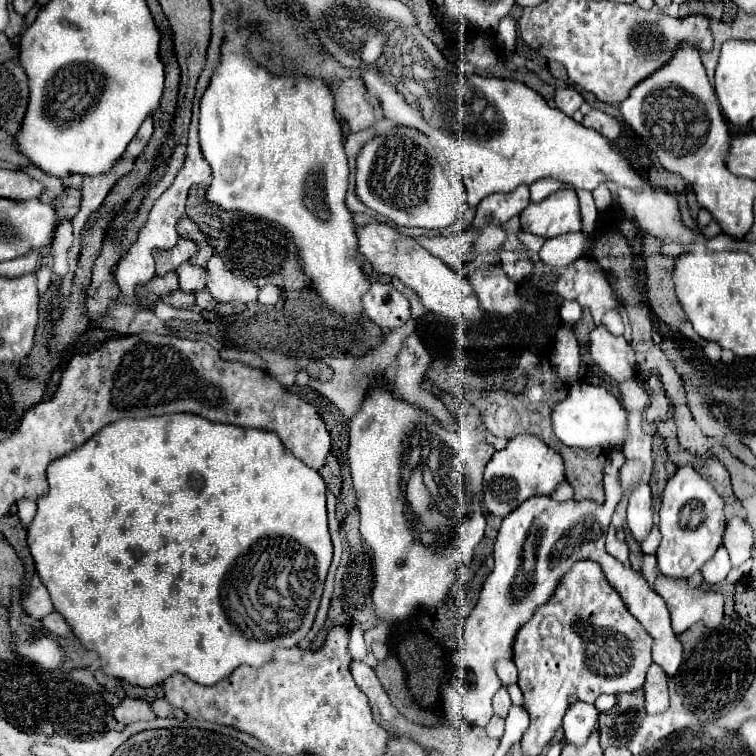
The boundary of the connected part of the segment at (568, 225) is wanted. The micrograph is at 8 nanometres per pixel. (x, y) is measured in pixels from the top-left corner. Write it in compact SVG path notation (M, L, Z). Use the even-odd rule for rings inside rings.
M564 188L538 204L528 204L528 208L520 214L520 222L522 232L532 232L542 238L580 232L582 218L576 192L572 188Z

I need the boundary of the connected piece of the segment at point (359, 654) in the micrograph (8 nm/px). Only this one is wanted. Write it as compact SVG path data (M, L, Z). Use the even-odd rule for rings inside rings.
M360 626L352 628L352 636L350 636L350 654L352 654L352 660L362 660L364 654L366 654L366 644L362 634L364 632L362 632Z

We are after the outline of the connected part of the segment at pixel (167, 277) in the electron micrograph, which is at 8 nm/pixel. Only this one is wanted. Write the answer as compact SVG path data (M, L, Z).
M166 272L164 276L154 276L148 284L138 286L136 296L140 296L140 298L146 298L150 294L164 296L164 294L170 294L174 290L178 290L178 276L174 272Z

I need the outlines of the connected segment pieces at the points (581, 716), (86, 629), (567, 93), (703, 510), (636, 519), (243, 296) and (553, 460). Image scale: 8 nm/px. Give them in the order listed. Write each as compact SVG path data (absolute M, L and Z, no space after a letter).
M574 702L568 706L564 722L566 722L566 742L570 744L584 744L584 740L592 734L594 724L598 722L598 710L592 704Z
M172 414L150 418L128 418L108 424L76 450L56 458L48 470L48 494L38 498L34 520L26 528L28 548L34 558L36 572L52 596L54 610L64 616L74 636L84 648L100 654L106 676L122 678L134 686L162 684L174 672L186 674L190 680L212 686L230 676L240 664L264 666L272 660L276 648L296 646L312 628L314 616L324 590L324 578L332 562L332 542L326 520L326 484L322 476L300 462L292 452L284 452L284 444L274 432L226 426L210 422L196 414Z
M558 88L554 94L554 102L556 102L556 108L560 108L564 114L572 116L572 112L576 112L580 108L584 98L574 88Z
M688 466L678 468L674 476L670 476L662 492L662 506L660 506L662 542L656 550L658 570L670 578L692 576L718 550L724 526L726 526L724 502L716 494L716 490L694 468Z
M640 482L630 492L628 528L638 542L642 542L652 528L652 494L646 482Z
M214 254L206 262L206 274L208 274L208 290L218 302L244 302L250 304L258 296L258 288L250 280L236 278L222 262L218 254Z
M520 434L508 440L506 448L492 454L484 470L484 504L494 516L508 516L532 496L550 496L566 480L562 456L548 448L538 436Z

